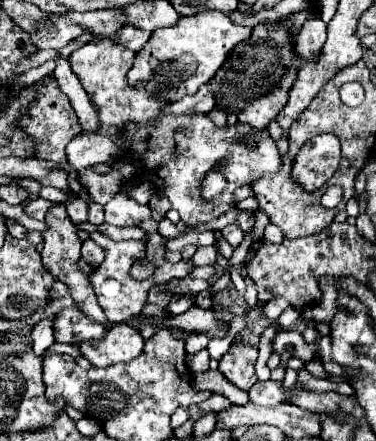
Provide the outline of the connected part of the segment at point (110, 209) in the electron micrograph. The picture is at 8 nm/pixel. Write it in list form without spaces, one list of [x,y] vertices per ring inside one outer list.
[[[119,193],[105,205],[105,221],[109,225],[138,225],[141,221],[151,218],[151,210],[148,205],[141,205],[127,197],[125,193]]]

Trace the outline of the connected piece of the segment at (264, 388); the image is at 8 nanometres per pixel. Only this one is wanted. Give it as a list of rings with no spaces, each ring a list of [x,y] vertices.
[[[269,379],[263,383],[255,383],[249,390],[249,400],[257,405],[277,405],[283,399],[283,389],[281,383]]]

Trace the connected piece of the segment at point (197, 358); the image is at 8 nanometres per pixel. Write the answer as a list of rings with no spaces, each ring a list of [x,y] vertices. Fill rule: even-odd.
[[[207,349],[195,353],[195,355],[187,355],[187,367],[197,373],[197,371],[207,371],[209,369],[209,353]]]

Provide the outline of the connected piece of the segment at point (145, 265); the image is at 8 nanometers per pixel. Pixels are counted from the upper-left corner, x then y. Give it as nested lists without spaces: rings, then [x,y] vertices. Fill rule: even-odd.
[[[139,259],[139,261],[133,263],[133,267],[129,269],[129,275],[131,275],[133,279],[137,279],[137,281],[143,281],[143,279],[151,277],[153,271],[155,271],[155,265],[153,265],[151,261],[147,261],[147,259]]]

